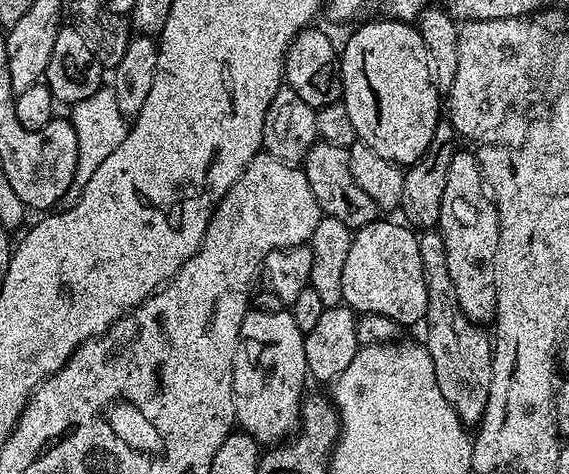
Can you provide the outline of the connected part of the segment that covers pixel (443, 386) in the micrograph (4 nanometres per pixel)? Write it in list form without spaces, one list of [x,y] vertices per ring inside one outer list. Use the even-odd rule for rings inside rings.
[[[428,229],[420,235],[420,252],[428,290],[428,340],[424,346],[434,362],[435,376],[442,397],[458,413],[466,425],[477,424],[485,413],[489,401],[493,376],[493,344],[483,326],[462,311],[458,305],[458,293],[454,293],[454,281],[450,281],[450,269],[446,269],[446,245],[439,230]]]

